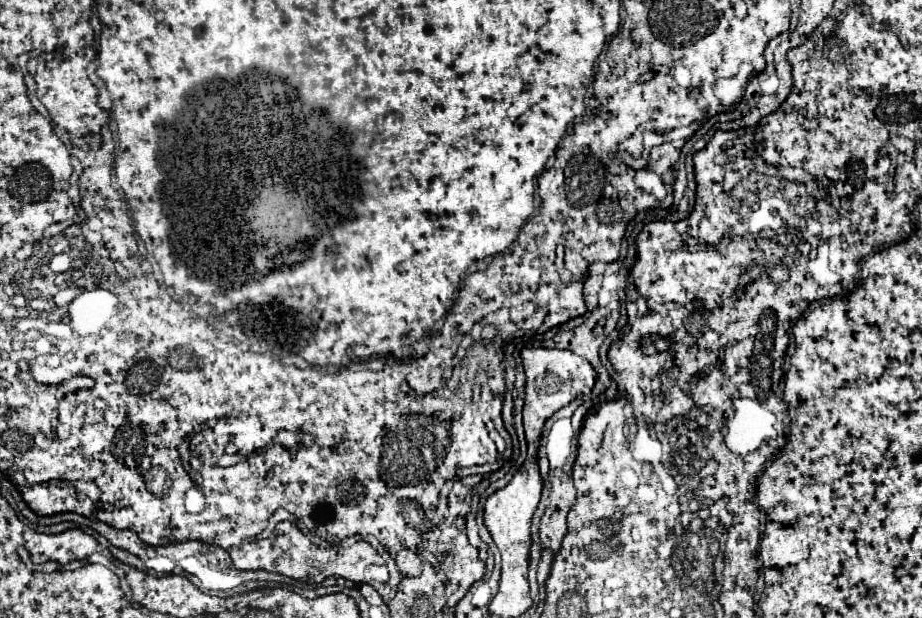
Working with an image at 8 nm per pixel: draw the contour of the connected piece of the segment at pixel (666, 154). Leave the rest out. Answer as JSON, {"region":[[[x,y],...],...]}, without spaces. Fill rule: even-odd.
{"region":[[[681,139],[681,141],[665,142],[652,148],[649,154],[650,164],[648,164],[648,168],[659,175],[673,169],[680,156],[680,148],[682,149],[685,143],[686,140]]]}

